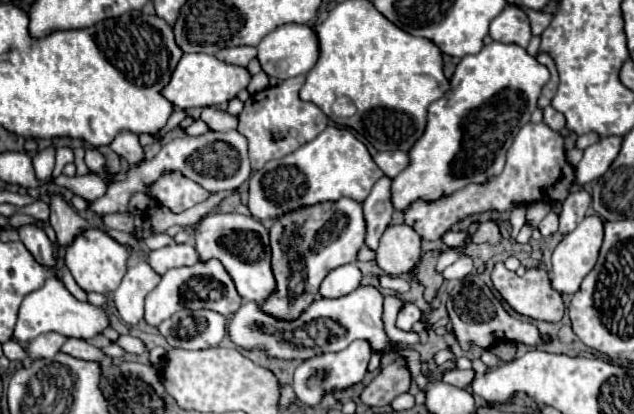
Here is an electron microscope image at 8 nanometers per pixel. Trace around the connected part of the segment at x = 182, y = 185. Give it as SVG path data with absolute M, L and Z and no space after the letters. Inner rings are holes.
M179 172L161 176L157 182L153 182L149 186L149 194L161 206L171 208L173 212L183 212L183 210L203 202L209 196L209 192L205 188L199 188L199 184L195 184L193 180L179 176Z

